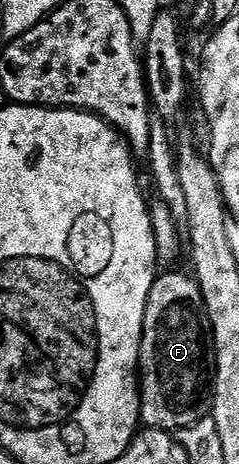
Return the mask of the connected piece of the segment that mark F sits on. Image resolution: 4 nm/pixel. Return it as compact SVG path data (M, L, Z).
M160 273L149 292L139 349L139 417L144 427L178 432L208 417L213 406L213 339L199 283L190 273Z

